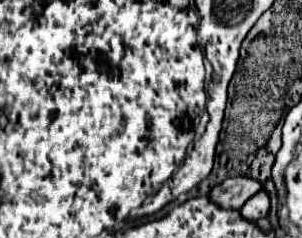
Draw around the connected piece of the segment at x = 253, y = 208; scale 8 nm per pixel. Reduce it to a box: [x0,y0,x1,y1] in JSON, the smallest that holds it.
[241,191,271,221]

